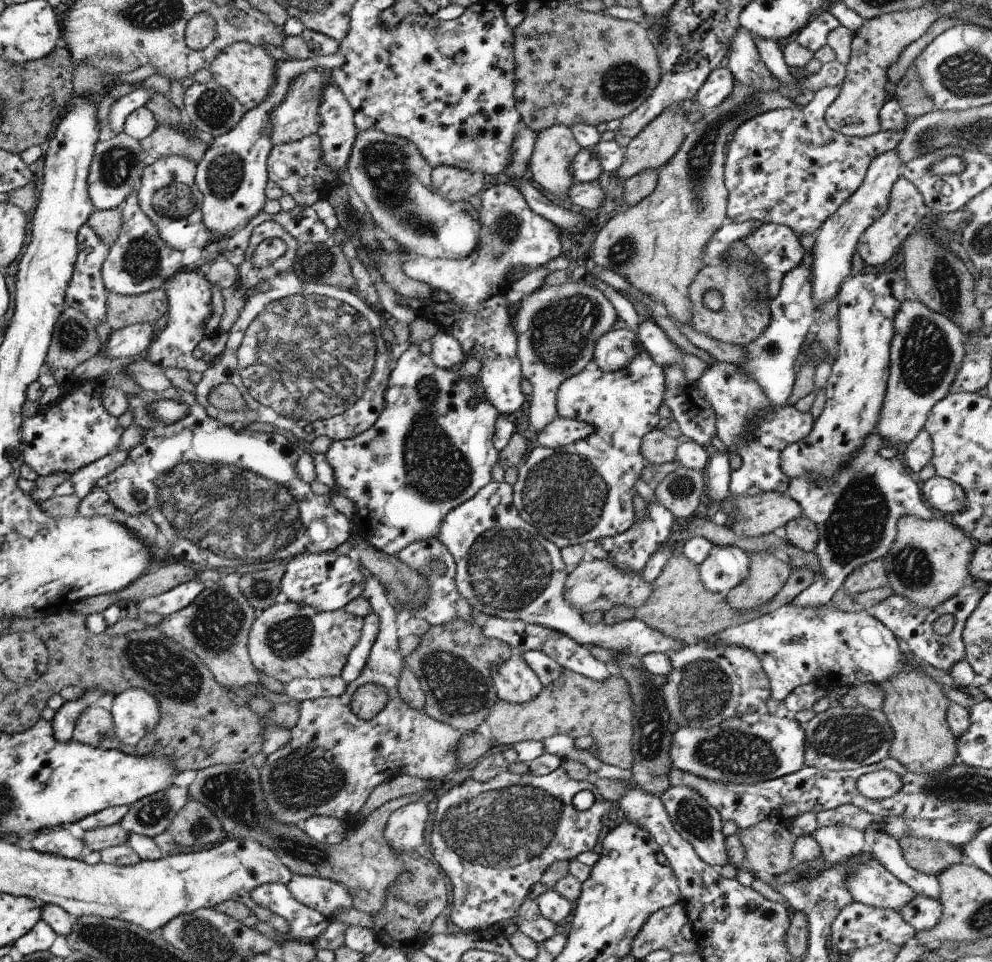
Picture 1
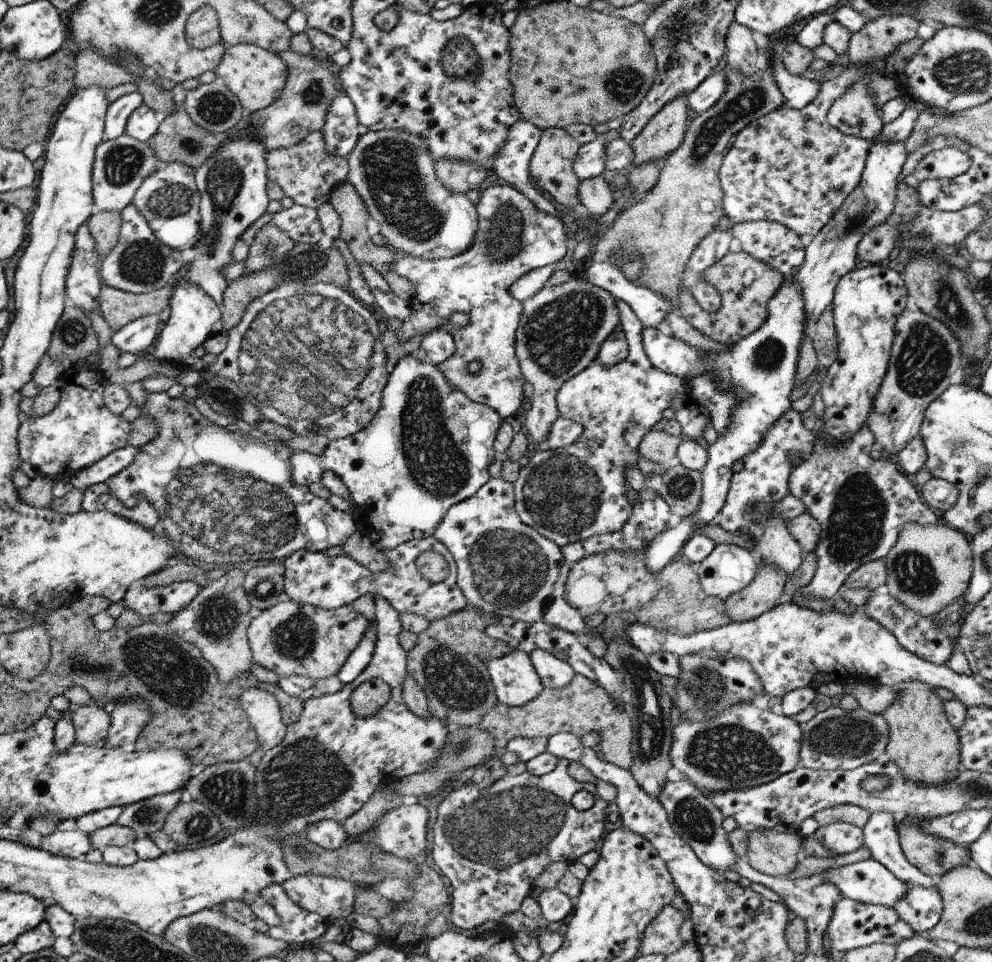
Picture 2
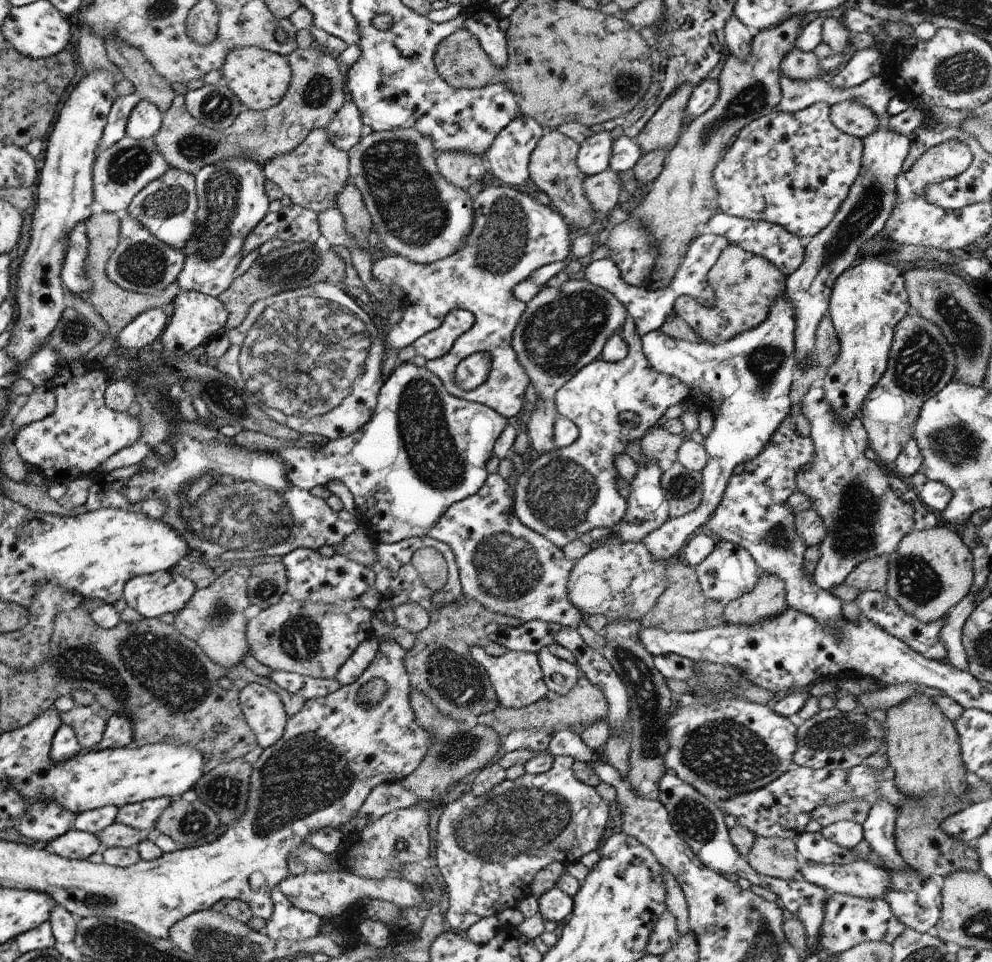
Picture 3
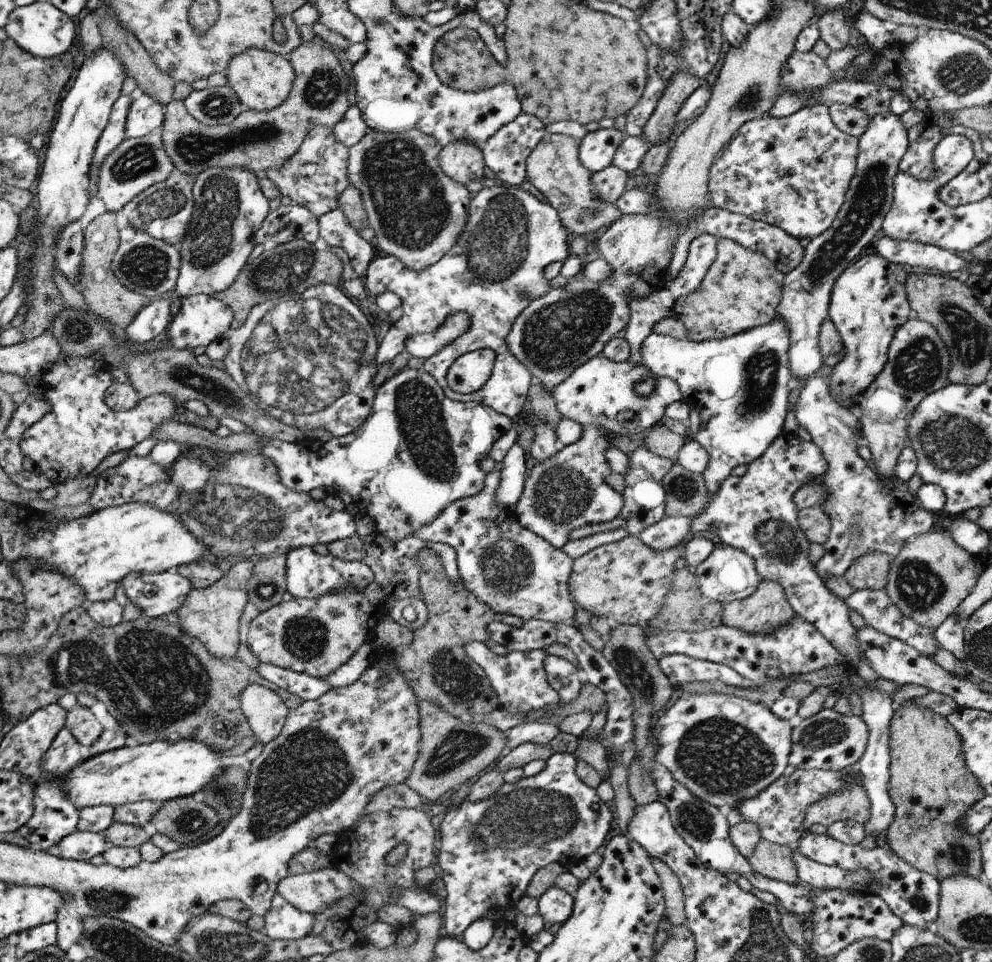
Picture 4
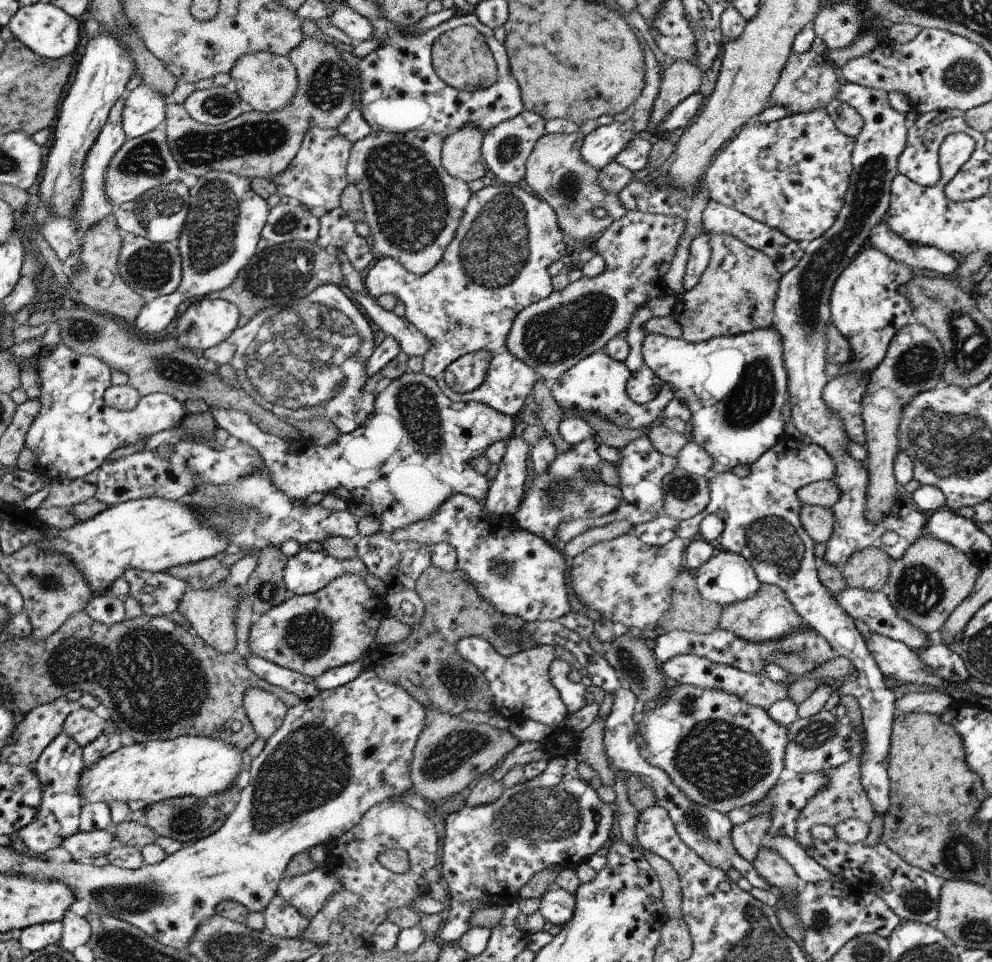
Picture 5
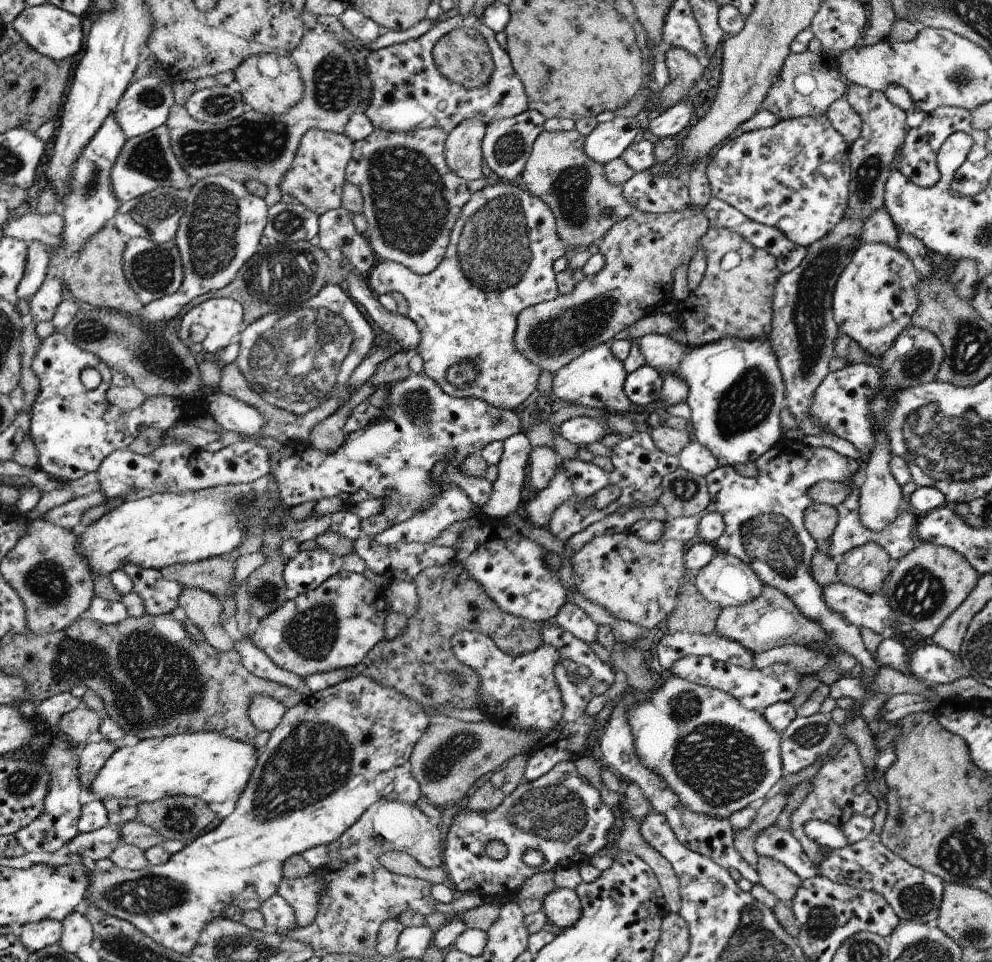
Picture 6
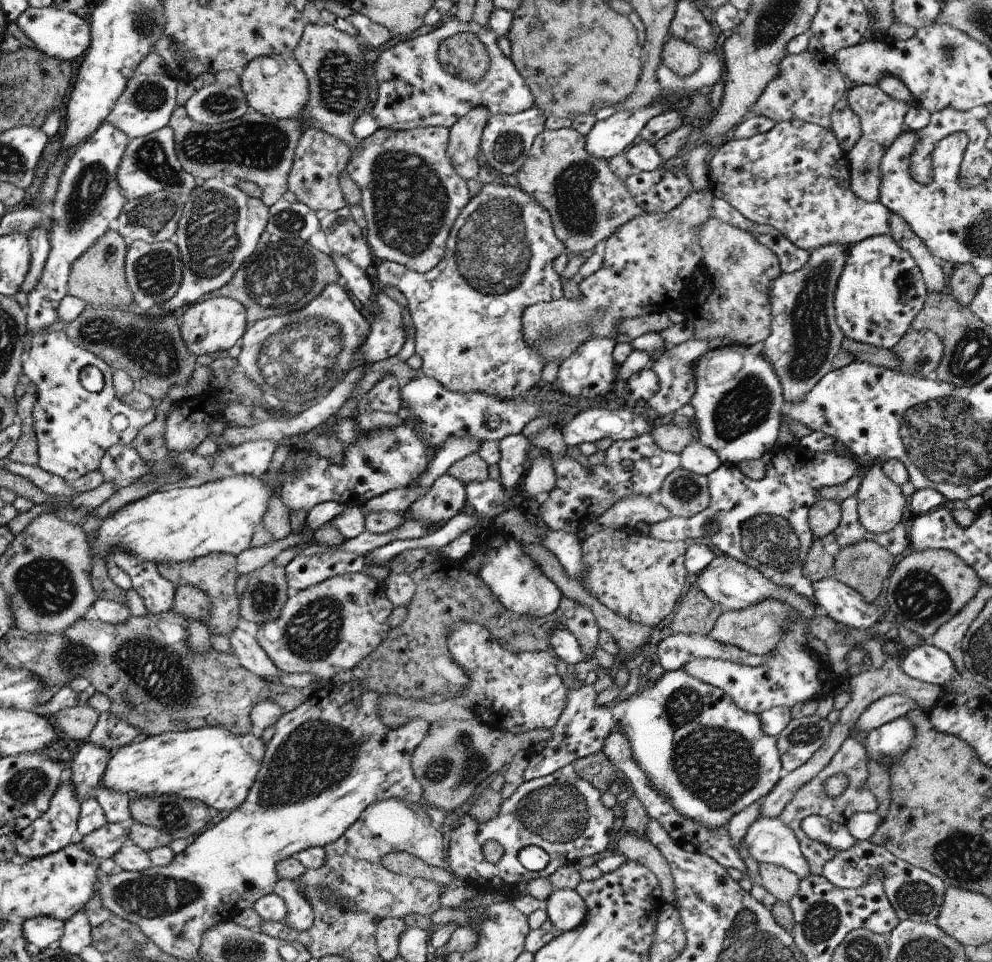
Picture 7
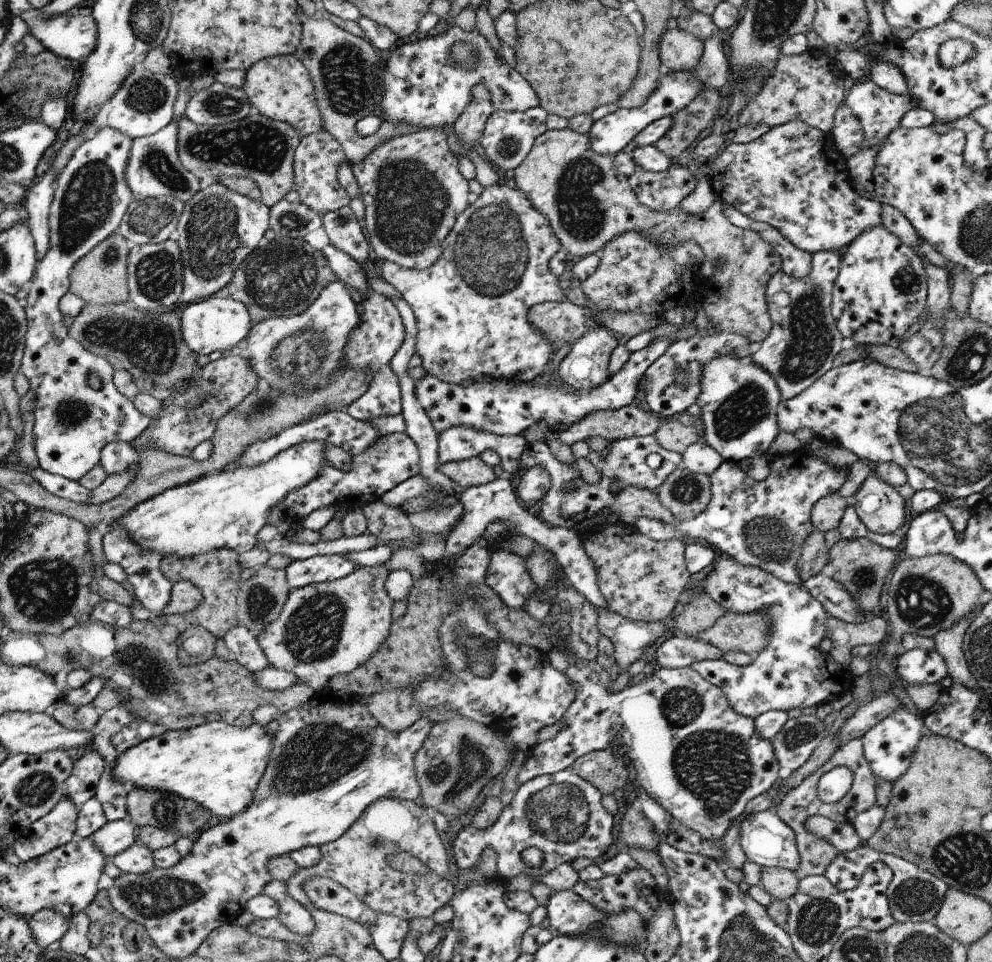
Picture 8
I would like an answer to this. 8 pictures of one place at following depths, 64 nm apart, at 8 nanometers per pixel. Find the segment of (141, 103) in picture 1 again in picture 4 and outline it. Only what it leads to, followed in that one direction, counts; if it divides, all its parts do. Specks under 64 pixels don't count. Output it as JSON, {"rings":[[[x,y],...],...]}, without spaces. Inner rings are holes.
{"rings":[[[133,95],[130,96],[121,96],[118,98],[117,103],[113,106],[112,116],[109,118],[109,125],[105,127],[104,133],[101,135],[100,141],[97,143],[97,149],[94,150],[93,155],[93,165],[90,166],[89,177],[95,185],[94,181],[98,178],[98,170],[102,166],[102,162],[110,156],[110,153],[113,153],[114,150],[118,148],[125,141],[125,127],[126,122],[128,121],[130,104],[132,104]]]}

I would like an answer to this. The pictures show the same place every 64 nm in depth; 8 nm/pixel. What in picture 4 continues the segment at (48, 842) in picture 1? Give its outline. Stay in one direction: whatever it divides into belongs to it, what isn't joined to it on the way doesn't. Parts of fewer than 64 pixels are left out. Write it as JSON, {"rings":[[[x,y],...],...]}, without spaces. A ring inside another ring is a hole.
{"rings":[[[78,831],[68,834],[58,842],[56,848],[61,858],[90,862],[94,856],[102,855],[110,846],[103,833]]]}

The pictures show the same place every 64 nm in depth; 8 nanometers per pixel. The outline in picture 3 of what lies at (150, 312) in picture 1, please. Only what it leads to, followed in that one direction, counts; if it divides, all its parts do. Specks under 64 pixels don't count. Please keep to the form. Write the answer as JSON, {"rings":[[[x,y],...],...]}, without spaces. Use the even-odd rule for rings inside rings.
{"rings":[[[104,211],[99,214],[93,214],[85,224],[86,236],[88,236],[88,256],[86,256],[84,270],[86,270],[86,276],[92,282],[92,290],[90,290],[90,296],[88,296],[87,301],[92,304],[94,309],[96,309],[96,313],[105,320],[109,327],[106,338],[102,340],[102,346],[98,346],[98,350],[90,350],[86,354],[86,360],[101,365],[108,354],[115,349],[118,334],[130,325],[130,322],[135,321],[143,313],[146,313],[146,310],[150,310],[150,308],[162,308],[162,306],[170,304],[181,290],[177,282],[174,282],[173,285],[168,286],[161,293],[144,295],[132,293],[118,286],[116,282],[112,282],[110,276],[106,274],[106,266],[109,264],[114,250],[119,246],[118,238],[121,238],[121,234],[118,234],[118,230],[121,230],[120,224],[118,224],[118,216],[116,216],[116,213]]]}

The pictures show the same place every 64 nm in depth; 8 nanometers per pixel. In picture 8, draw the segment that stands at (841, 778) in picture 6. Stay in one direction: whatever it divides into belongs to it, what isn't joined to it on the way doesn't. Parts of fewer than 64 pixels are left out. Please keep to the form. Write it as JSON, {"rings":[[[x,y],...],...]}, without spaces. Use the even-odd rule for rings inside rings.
{"rings":[[[852,739],[838,747],[830,757],[830,760],[825,765],[822,765],[814,774],[805,778],[790,792],[787,792],[782,802],[774,810],[776,810],[776,814],[780,817],[780,820],[785,822],[795,832],[800,862],[799,867],[794,872],[799,879],[803,879],[808,875],[824,875],[826,867],[839,853],[828,841],[825,834],[824,836],[817,837],[814,833],[808,832],[805,829],[806,819],[814,815],[820,815],[825,823],[851,823],[857,814],[867,811],[877,804],[876,784],[878,784],[878,778],[873,774],[870,763],[866,760],[862,739]],[[838,766],[846,766],[853,772],[853,783],[842,800],[835,803],[822,802],[817,791],[820,777]]]}

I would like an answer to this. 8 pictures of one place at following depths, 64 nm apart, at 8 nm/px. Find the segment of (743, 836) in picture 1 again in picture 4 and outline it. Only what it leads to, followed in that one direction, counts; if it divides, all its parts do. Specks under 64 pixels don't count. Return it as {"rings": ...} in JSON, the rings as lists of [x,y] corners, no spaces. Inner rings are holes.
{"rings":[[[762,840],[748,862],[755,871],[766,878],[784,882],[787,885],[799,883],[799,877],[792,860],[792,849],[786,845],[780,845]]]}

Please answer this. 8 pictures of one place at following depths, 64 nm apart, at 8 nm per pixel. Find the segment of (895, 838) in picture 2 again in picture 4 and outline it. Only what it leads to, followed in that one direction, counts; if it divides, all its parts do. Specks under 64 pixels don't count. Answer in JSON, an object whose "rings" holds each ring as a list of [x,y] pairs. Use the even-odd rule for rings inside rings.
{"rings":[[[783,432],[768,446],[758,460],[748,464],[748,470],[746,470],[744,476],[728,476],[728,478],[724,478],[722,486],[710,498],[705,510],[692,520],[688,534],[712,530],[712,532],[716,532],[716,536],[720,538],[722,545],[742,550],[742,552],[748,554],[754,560],[754,566],[760,578],[762,580],[770,580],[770,582],[778,582],[784,588],[786,601],[790,604],[794,613],[804,618],[806,622],[810,622],[848,660],[848,663],[855,668],[855,673],[866,682],[866,689],[855,690],[858,696],[862,698],[863,714],[861,718],[864,720],[864,724],[868,726],[868,744],[866,744],[864,755],[858,760],[856,767],[858,767],[859,773],[862,774],[862,787],[871,803],[870,820],[863,825],[864,830],[866,830],[866,835],[874,836],[878,846],[885,846],[886,840],[884,840],[884,836],[886,836],[886,830],[890,828],[890,824],[894,820],[895,812],[894,804],[889,794],[889,769],[891,764],[889,752],[890,726],[896,706],[892,702],[890,694],[880,692],[875,687],[872,687],[872,689],[868,687],[869,684],[873,684],[878,679],[878,676],[870,668],[866,656],[862,656],[862,650],[860,650],[860,644],[858,644],[858,630],[850,622],[848,606],[826,588],[824,581],[816,572],[815,565],[809,560],[811,543],[806,538],[806,534],[802,532],[802,528],[800,528],[798,523],[799,509],[794,504],[794,494],[803,485],[812,483],[814,478],[824,476],[826,468],[828,468],[828,462],[824,458],[822,450],[816,444],[802,440],[796,433]]]}

